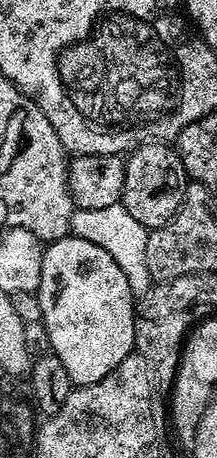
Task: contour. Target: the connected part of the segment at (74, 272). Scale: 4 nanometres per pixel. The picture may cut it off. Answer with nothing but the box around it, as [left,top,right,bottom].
[37,236,137,386]

